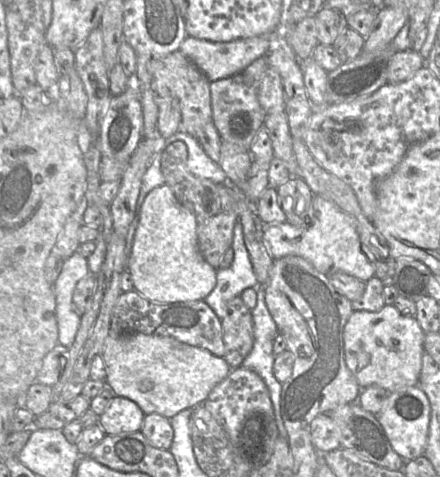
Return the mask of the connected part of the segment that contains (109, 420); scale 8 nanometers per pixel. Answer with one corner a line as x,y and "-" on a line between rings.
115,396
99,416
98,424
106,435
119,435
141,431
144,417
144,412
134,401

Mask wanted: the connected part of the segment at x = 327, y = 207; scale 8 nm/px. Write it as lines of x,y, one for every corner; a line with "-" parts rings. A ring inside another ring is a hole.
314,195
308,210
309,223
304,228
298,228
287,221
282,223
269,223
264,225
263,240
267,245
271,257
280,259
288,255
297,255
308,260
319,272
328,274
331,270
340,270
352,275
363,282
367,282
375,275
374,265
361,249
360,239
353,218
340,209
332,201

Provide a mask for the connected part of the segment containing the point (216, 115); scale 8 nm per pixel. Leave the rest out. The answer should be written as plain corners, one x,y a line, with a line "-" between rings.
267,54
253,61
238,74
210,83
212,119
222,140
249,150
257,132
264,127
266,112
259,103
258,89
268,68

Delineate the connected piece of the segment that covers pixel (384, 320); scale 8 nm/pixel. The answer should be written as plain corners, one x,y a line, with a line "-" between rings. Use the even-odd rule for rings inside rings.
393,304
376,312
354,310
344,327
345,363
361,389
377,385
393,393
418,386
424,335
417,319
401,314

